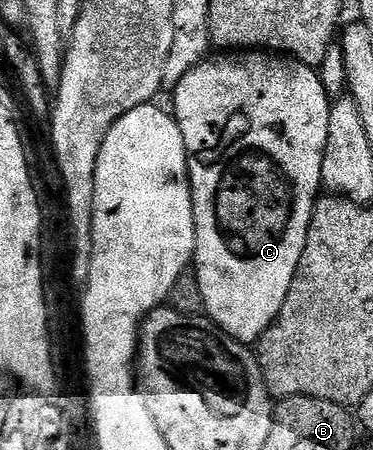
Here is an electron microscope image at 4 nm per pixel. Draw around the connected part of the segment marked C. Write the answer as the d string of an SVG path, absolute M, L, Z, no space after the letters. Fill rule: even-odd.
M239 50L234 54L219 54L216 60L208 58L193 70L189 70L185 78L181 78L179 85L173 89L173 96L173 115L179 124L181 138L185 138L187 151L187 178L191 181L191 201L195 219L193 271L201 286L203 307L219 331L251 346L263 337L267 327L277 318L281 306L285 306L289 286L293 286L293 274L297 274L297 266L305 250L311 215L323 182L323 151L329 138L329 114L333 100L327 95L316 69L305 66L300 60L280 58L266 50Z

